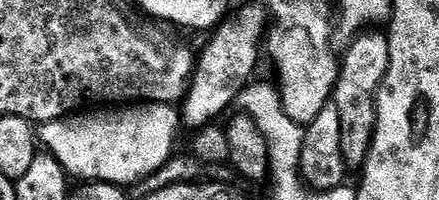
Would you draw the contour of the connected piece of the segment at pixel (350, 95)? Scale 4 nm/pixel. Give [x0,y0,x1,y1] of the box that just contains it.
[333,31,389,167]

